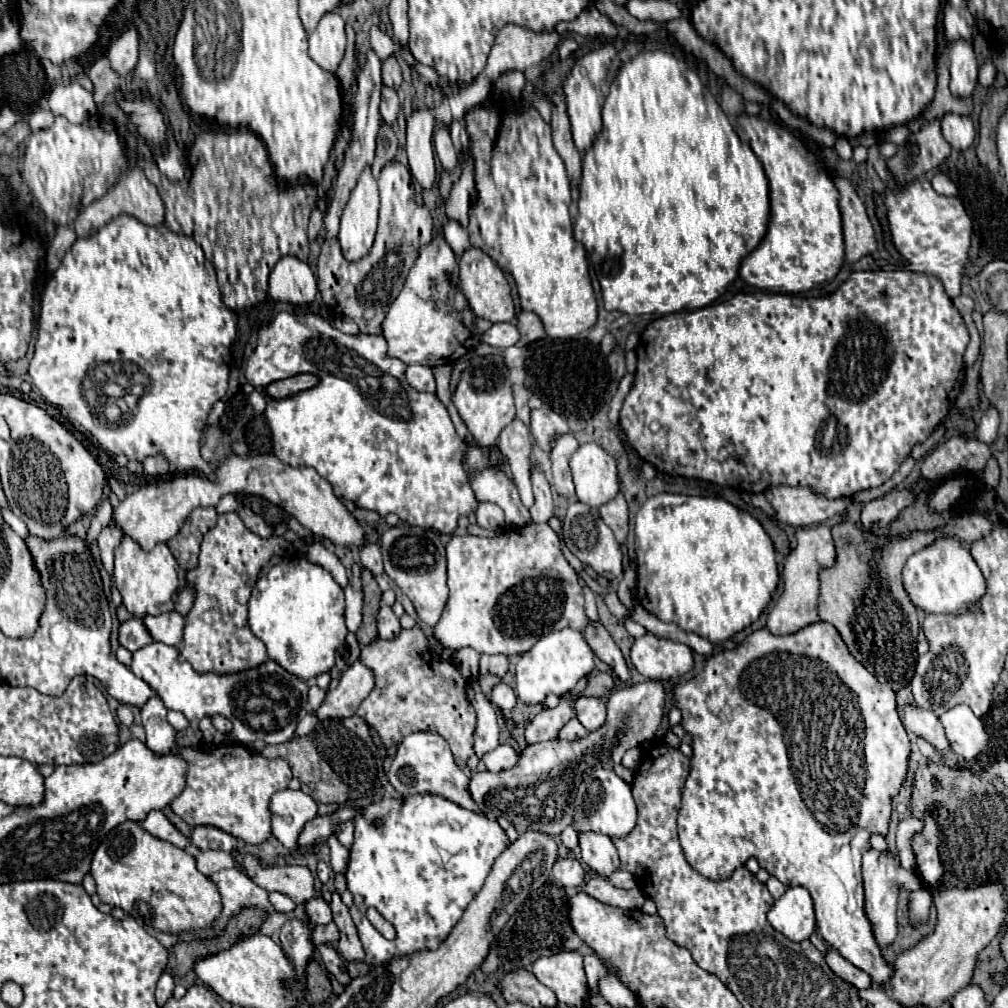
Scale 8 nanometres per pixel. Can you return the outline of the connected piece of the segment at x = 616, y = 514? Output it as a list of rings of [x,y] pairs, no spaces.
[[[618,494],[614,500],[604,504],[600,508],[600,516],[612,528],[616,540],[620,544],[624,544],[626,542],[626,534],[628,534],[628,516],[630,516],[628,502],[626,502],[624,494]]]

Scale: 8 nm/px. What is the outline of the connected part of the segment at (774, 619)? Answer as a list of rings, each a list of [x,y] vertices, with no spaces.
[[[814,524],[814,526],[804,526],[796,528],[796,540],[798,546],[794,552],[786,556],[782,580],[784,580],[784,590],[778,596],[774,608],[768,612],[766,628],[772,634],[792,634],[812,622],[818,622],[818,612],[816,612],[816,600],[818,600],[818,570],[824,566],[832,566],[836,552],[832,544],[832,534],[828,524]]]

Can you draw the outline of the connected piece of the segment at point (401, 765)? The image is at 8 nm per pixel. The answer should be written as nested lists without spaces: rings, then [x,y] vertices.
[[[416,732],[406,736],[400,744],[398,744],[398,752],[394,756],[394,762],[390,766],[388,772],[388,780],[390,784],[402,794],[436,794],[442,796],[466,810],[474,810],[476,814],[484,814],[480,810],[480,806],[470,798],[470,778],[456,766],[452,752],[446,744],[446,740],[438,734],[432,732]]]

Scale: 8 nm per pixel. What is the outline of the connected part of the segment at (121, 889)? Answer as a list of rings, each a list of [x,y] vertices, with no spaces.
[[[126,820],[118,824],[114,830],[110,830],[106,840],[100,842],[92,856],[90,874],[96,880],[96,894],[104,904],[112,908],[122,908],[126,914],[142,918],[146,926],[160,932],[180,934],[182,930],[210,926],[214,918],[220,914],[220,894],[216,886],[196,870],[196,860],[184,850],[176,848],[174,844],[154,838],[138,822]]]

